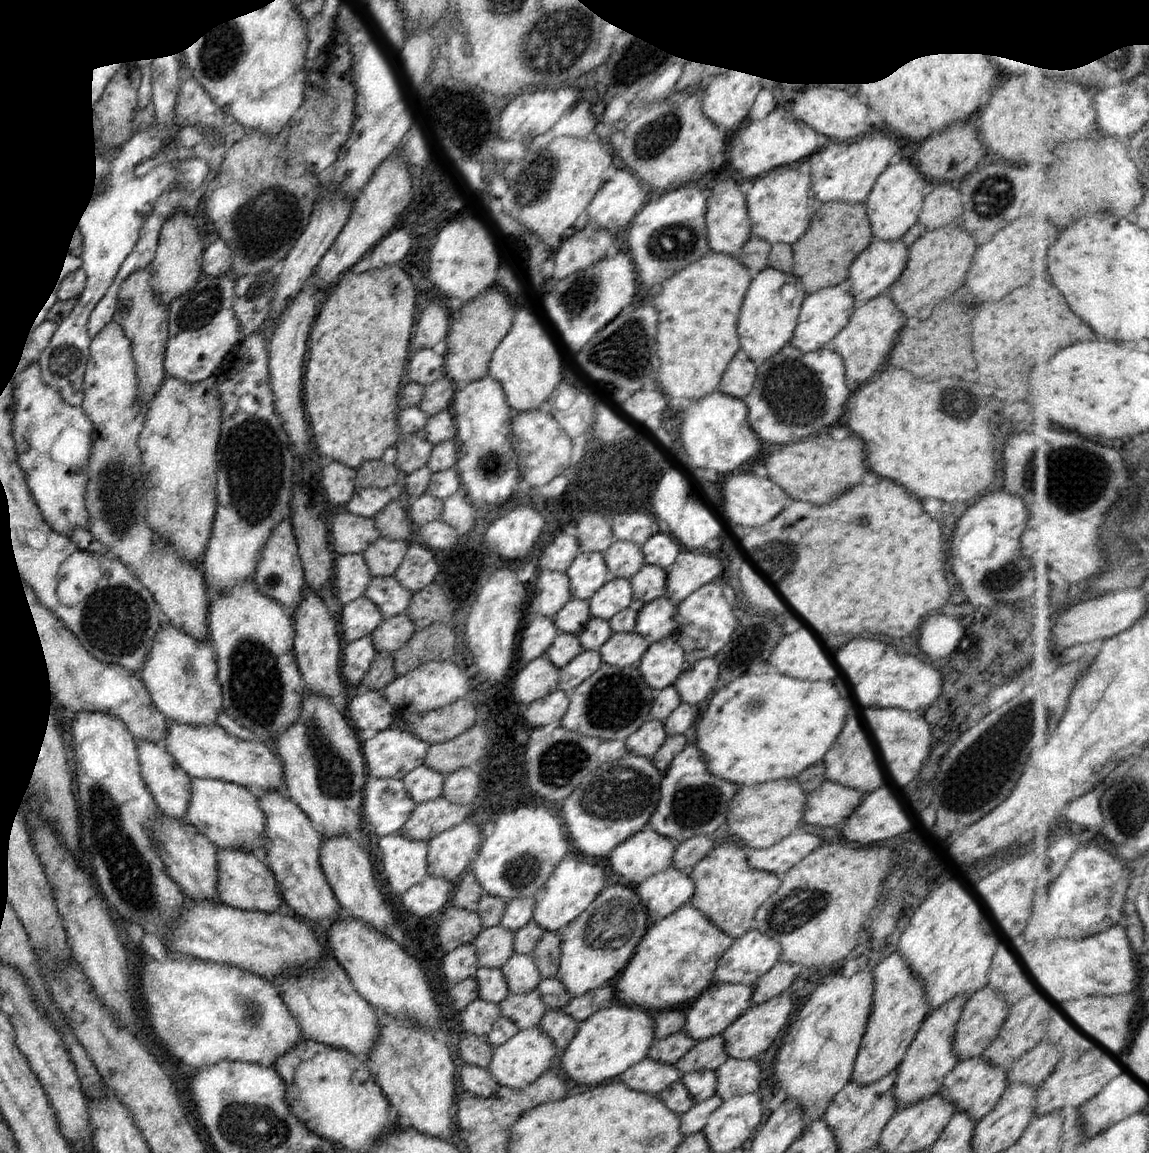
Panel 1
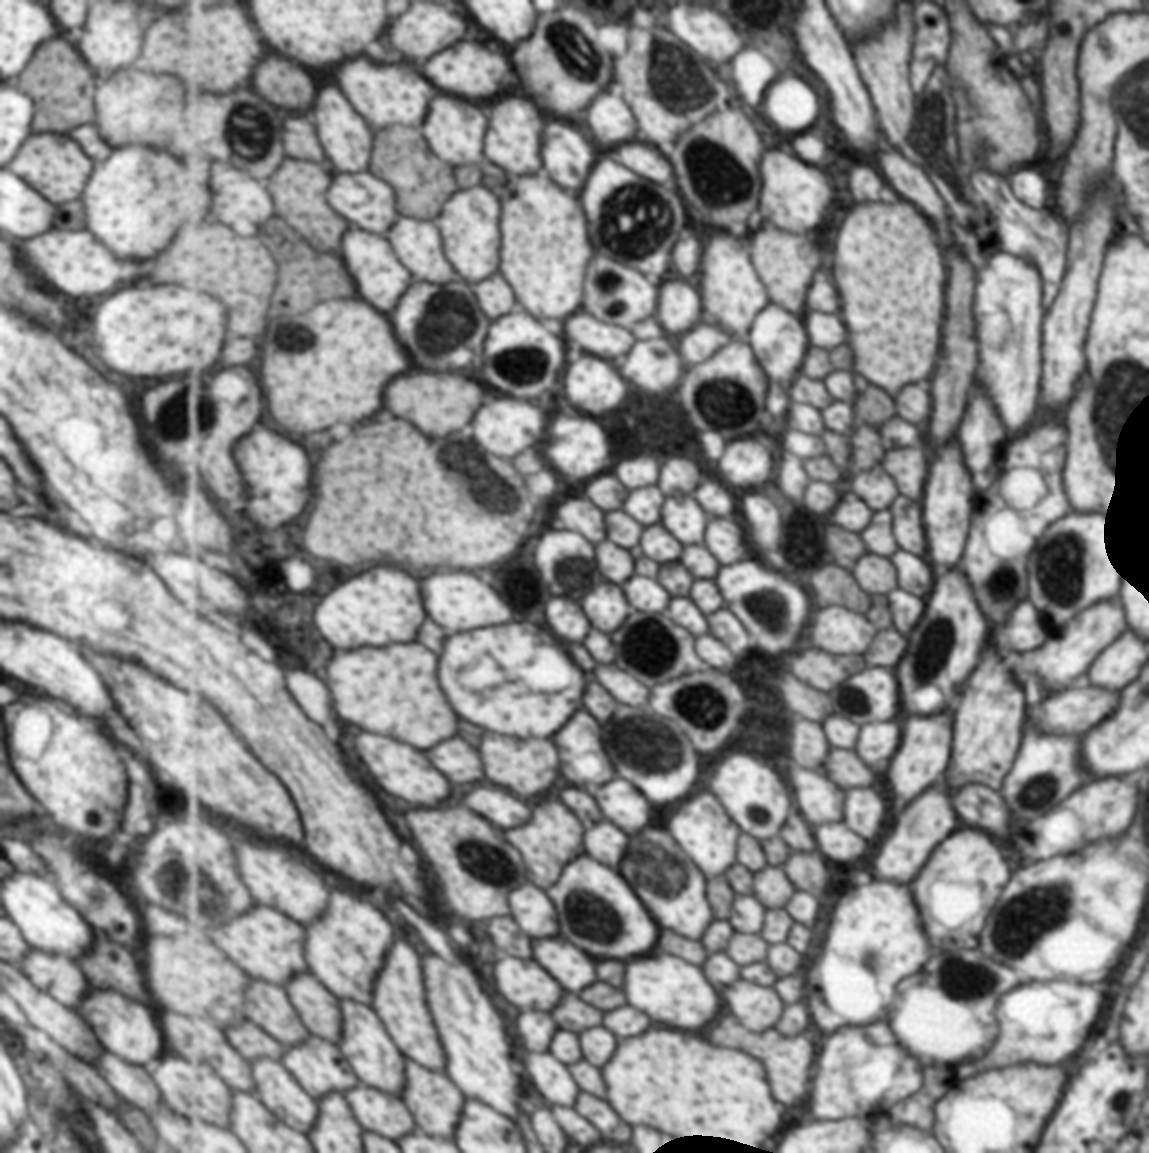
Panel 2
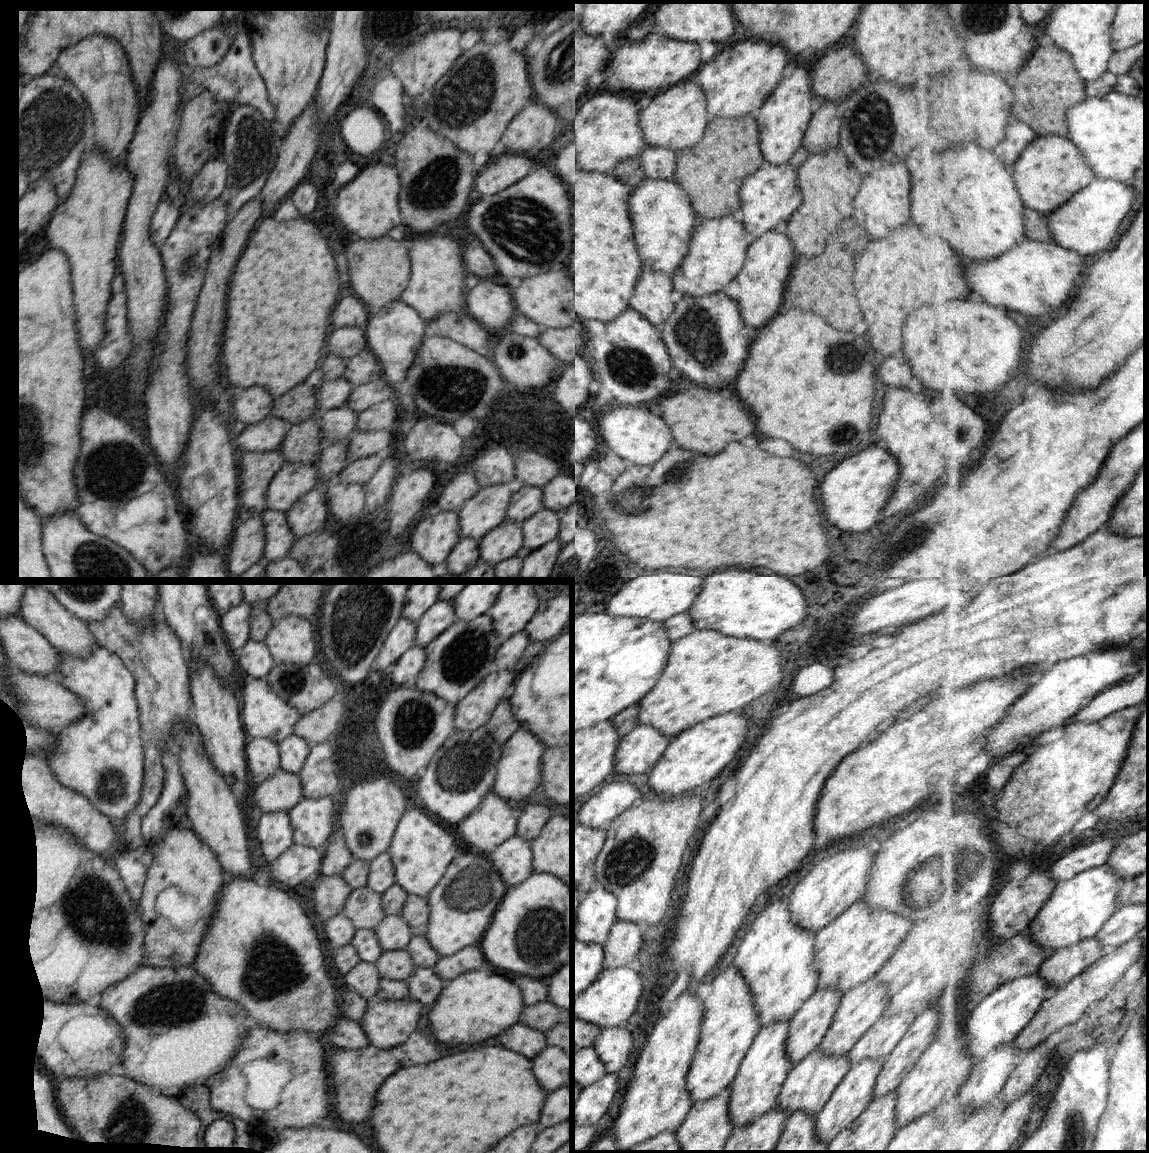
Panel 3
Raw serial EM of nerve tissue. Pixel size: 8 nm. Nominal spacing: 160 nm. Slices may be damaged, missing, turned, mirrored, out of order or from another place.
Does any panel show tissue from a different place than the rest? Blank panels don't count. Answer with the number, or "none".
none

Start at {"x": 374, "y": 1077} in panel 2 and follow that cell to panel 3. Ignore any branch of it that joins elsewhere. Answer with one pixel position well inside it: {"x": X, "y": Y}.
{"x": 763, "y": 1072}

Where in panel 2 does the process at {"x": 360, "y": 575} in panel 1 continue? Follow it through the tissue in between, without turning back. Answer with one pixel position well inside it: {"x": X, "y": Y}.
{"x": 908, "y": 529}

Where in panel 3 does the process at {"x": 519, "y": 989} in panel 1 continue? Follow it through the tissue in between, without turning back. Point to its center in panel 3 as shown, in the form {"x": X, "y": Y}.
{"x": 394, "y": 932}

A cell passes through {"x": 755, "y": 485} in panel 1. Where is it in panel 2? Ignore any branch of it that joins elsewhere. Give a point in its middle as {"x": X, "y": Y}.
{"x": 510, "y": 425}

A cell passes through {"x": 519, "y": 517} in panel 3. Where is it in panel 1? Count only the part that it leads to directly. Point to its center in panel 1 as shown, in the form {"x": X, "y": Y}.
{"x": 623, "y": 559}

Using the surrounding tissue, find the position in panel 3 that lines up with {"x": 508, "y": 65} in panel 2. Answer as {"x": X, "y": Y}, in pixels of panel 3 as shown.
{"x": 616, "y": 68}

